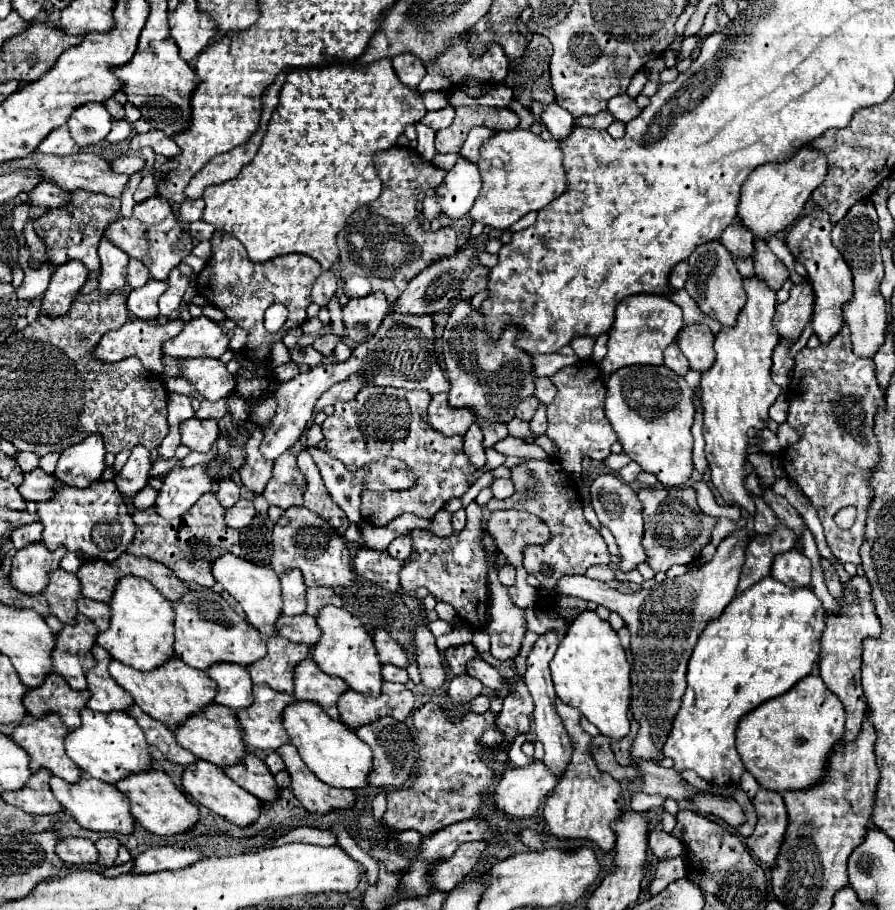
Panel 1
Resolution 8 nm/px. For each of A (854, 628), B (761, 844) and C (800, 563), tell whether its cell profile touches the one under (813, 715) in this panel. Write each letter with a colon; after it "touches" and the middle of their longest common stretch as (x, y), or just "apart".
A: touches (837, 697)
B: touches (771, 789)
C: apart

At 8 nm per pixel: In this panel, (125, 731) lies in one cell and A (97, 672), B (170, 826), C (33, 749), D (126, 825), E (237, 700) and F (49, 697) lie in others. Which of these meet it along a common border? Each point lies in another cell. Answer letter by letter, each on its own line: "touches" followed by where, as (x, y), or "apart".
A: touches (104, 711)
B: touches (132, 773)
C: touches (67, 754)
D: touches (98, 778)
E: apart
F: touches (79, 718)

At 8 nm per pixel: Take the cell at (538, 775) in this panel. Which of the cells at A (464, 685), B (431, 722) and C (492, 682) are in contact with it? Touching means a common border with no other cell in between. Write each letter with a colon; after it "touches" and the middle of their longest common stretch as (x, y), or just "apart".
A: apart
B: touches (493, 785)
C: apart

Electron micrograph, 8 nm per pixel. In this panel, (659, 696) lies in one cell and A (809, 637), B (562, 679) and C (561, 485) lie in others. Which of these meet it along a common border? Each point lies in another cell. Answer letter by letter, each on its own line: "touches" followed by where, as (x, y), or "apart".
A: touches (686, 671)
B: touches (630, 690)
C: touches (564, 575)

